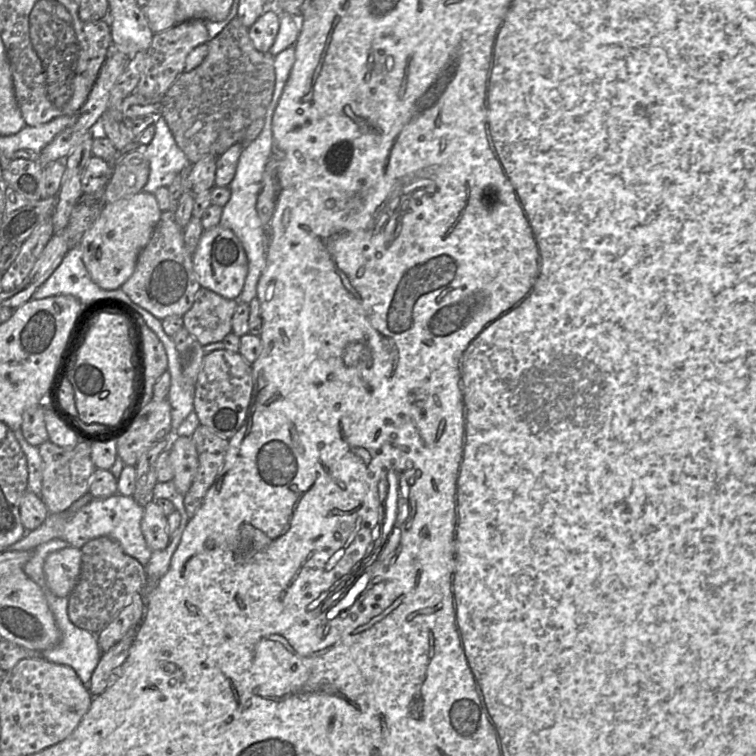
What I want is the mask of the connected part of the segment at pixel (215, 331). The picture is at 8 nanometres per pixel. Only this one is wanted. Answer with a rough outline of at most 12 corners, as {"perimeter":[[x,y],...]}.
{"perimeter":[[200,288],[182,316],[202,345],[232,332],[237,300]]}

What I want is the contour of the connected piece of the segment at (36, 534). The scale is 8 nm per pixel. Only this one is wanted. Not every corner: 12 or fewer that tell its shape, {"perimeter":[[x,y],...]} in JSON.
{"perimeter":[[132,496],[94,499],[72,518],[48,513],[5,551],[52,539],[81,549],[106,536],[145,567],[152,551]]}

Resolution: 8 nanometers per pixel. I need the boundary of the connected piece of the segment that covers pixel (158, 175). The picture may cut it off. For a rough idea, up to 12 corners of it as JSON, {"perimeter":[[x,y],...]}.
{"perimeter":[[162,116],[144,154],[150,173],[143,191],[168,187],[193,165]]}

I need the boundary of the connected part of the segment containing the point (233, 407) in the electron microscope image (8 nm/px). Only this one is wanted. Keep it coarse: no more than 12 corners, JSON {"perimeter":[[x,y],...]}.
{"perimeter":[[239,352],[203,358],[200,424],[229,440],[243,425],[252,367]]}

